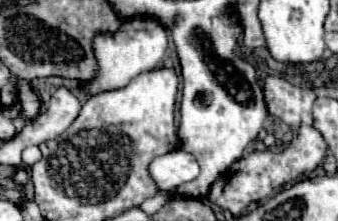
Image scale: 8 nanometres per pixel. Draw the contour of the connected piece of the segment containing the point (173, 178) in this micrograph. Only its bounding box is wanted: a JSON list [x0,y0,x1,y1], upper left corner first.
[150,150,200,192]

